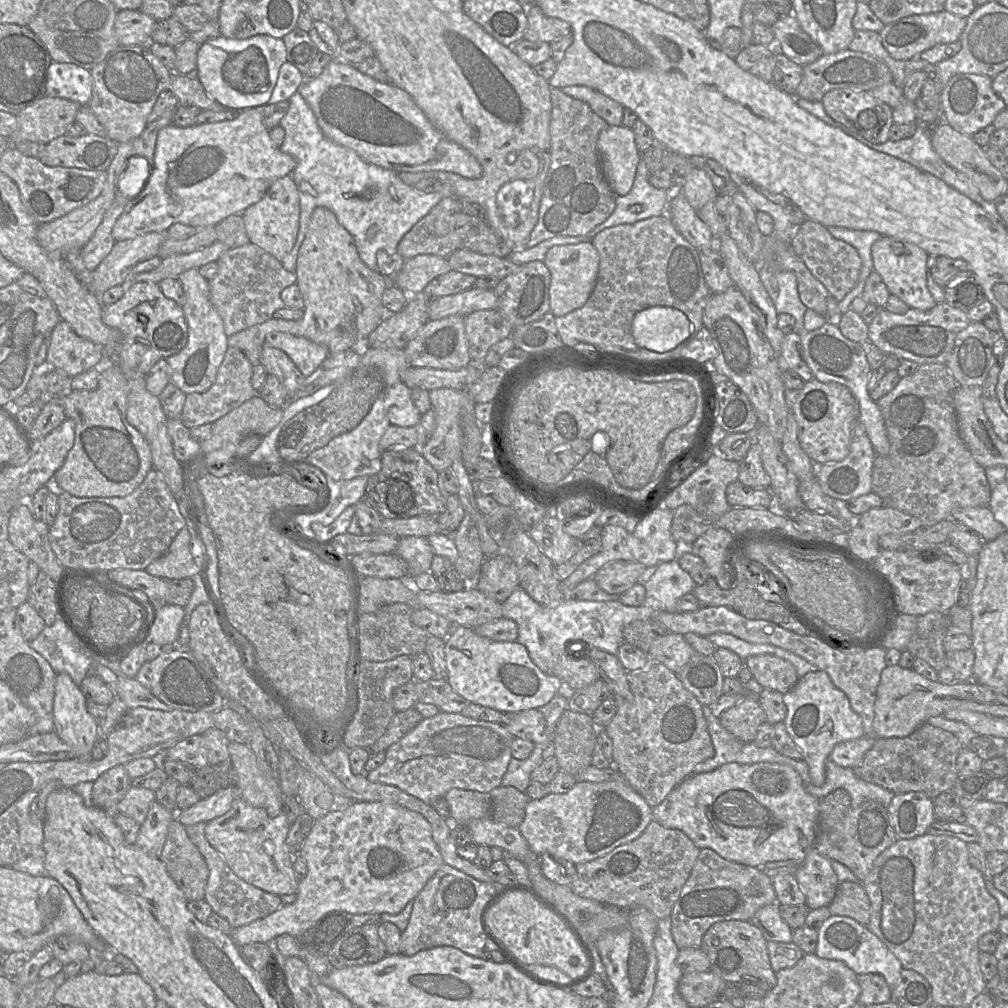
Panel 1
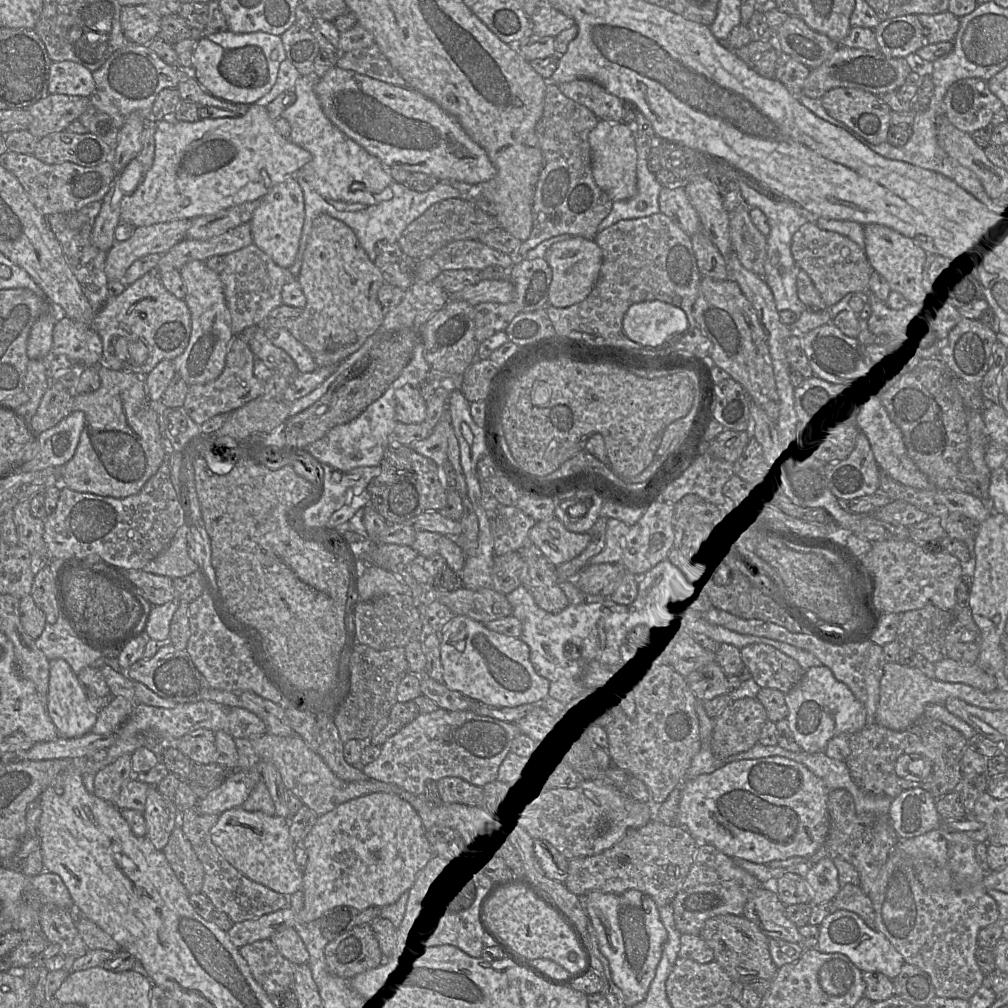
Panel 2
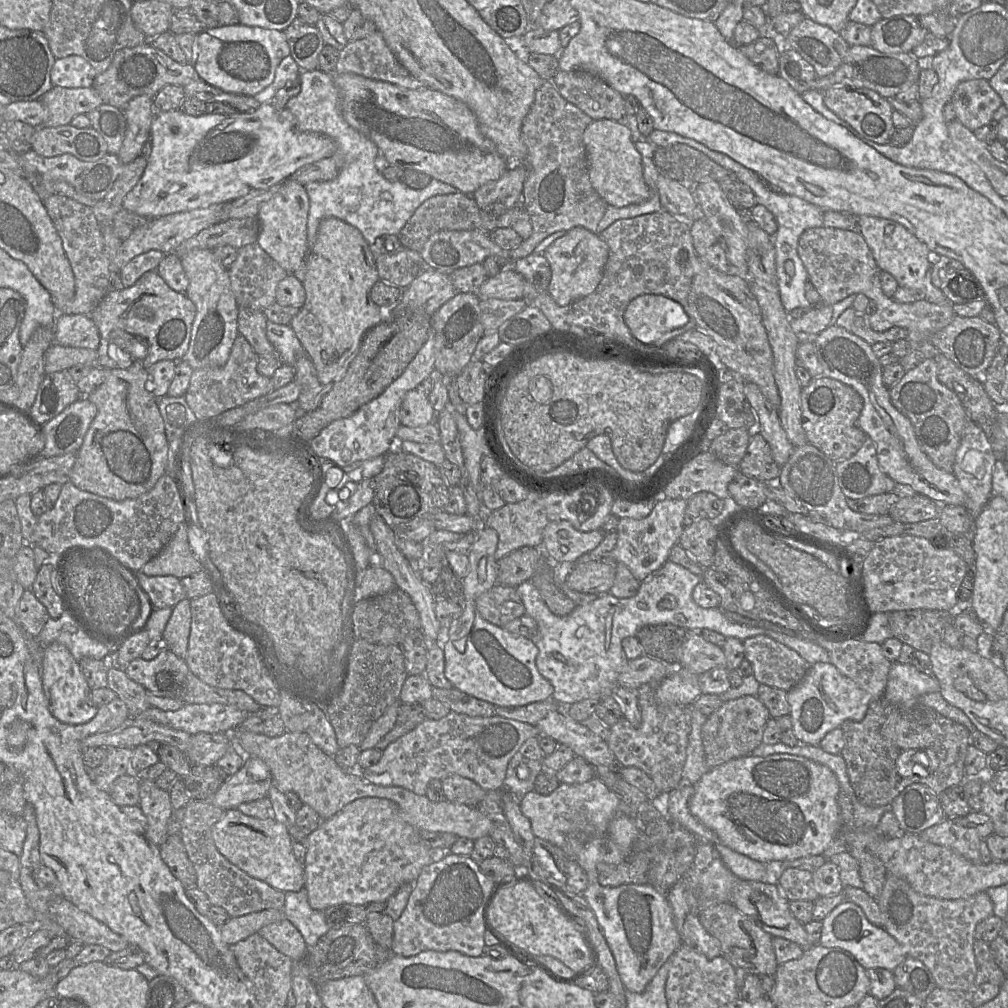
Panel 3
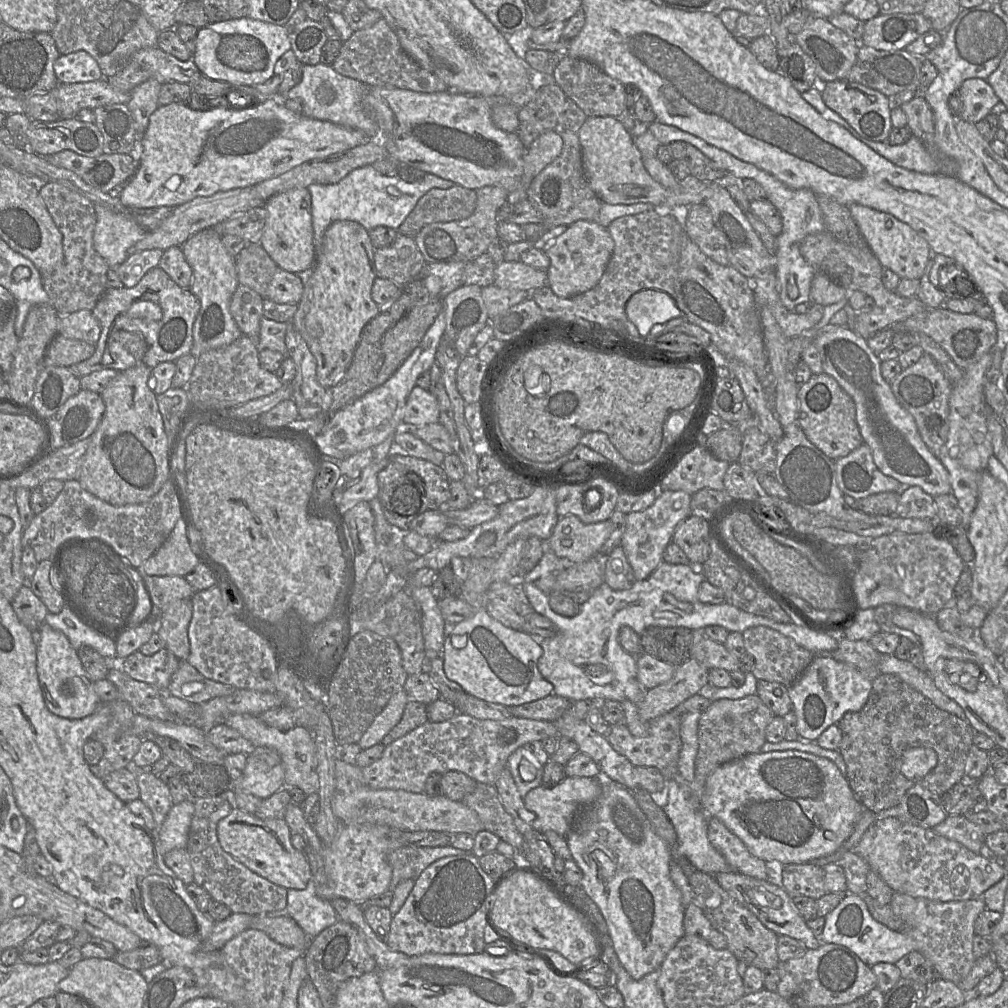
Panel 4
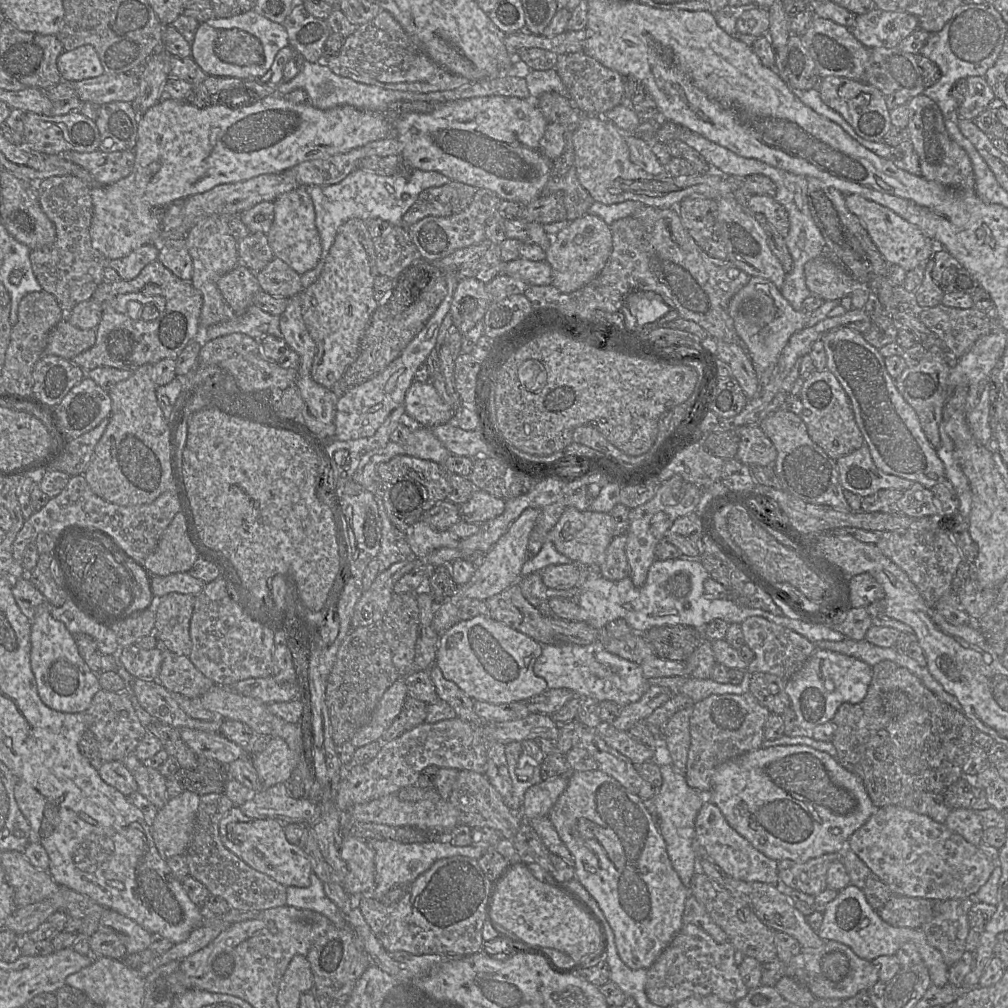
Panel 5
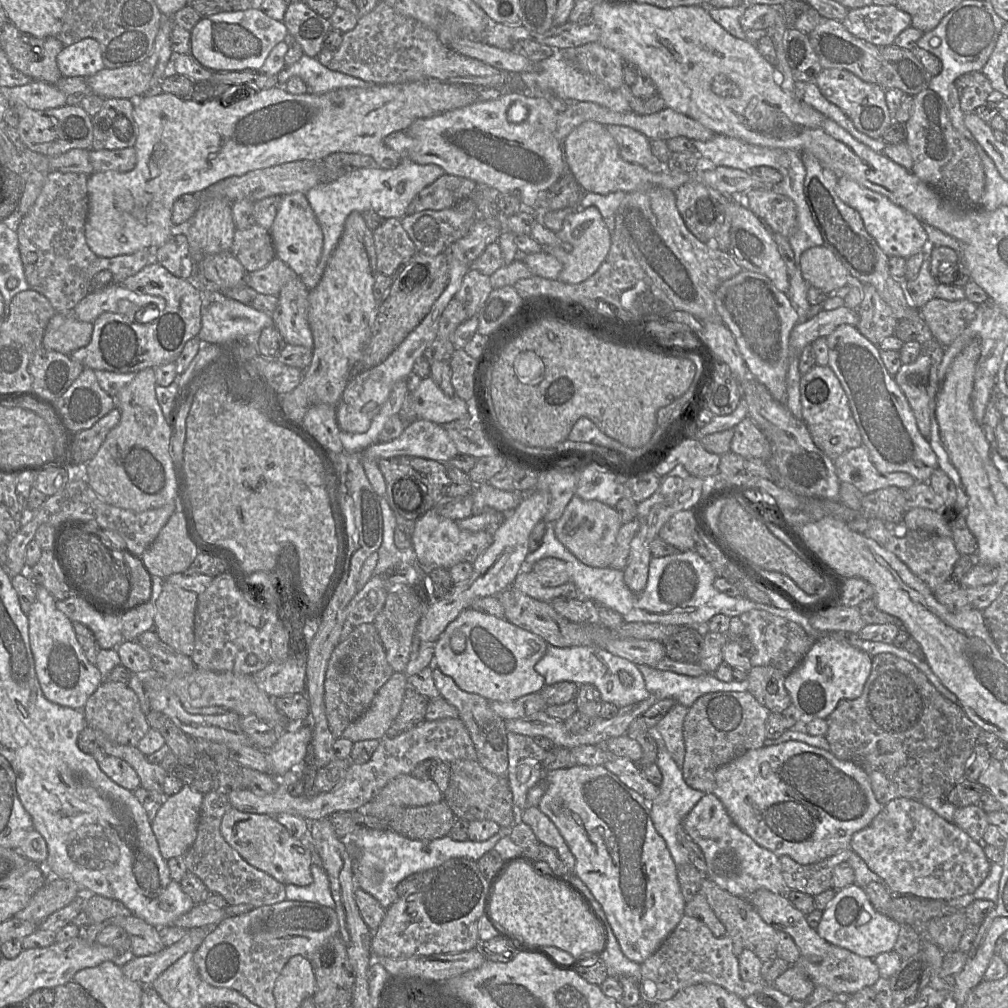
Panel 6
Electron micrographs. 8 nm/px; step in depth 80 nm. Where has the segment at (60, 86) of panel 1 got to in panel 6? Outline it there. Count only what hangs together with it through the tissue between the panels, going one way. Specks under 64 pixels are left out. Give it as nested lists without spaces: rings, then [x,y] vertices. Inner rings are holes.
[[[93,38],[64,47],[57,56],[57,65],[63,77],[88,78],[105,68],[100,45]]]

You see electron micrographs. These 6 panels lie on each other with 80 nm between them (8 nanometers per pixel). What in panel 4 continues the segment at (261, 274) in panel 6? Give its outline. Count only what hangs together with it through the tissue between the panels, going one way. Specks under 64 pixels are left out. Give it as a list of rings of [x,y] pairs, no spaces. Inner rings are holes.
[[[278,268],[267,290],[266,298],[279,304],[298,304],[304,289],[298,274]]]

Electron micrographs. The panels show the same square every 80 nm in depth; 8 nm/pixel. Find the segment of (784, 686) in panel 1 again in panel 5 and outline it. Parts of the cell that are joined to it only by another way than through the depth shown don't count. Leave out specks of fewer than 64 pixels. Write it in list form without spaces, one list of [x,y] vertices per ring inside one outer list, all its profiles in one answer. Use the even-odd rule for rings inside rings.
[[[750,616],[741,623],[745,644],[752,650],[753,659],[747,667],[750,674],[761,672],[776,675],[785,681],[792,677],[814,653],[814,644],[797,632],[760,616]]]

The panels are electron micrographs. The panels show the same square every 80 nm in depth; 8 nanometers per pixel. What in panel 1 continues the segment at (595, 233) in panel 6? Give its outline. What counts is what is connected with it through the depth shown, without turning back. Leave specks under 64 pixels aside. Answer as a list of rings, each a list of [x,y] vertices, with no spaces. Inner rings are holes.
[[[591,242],[556,245],[551,247],[544,259],[550,271],[549,287],[550,312],[555,316],[564,316],[584,306],[591,295],[599,270],[599,253]]]

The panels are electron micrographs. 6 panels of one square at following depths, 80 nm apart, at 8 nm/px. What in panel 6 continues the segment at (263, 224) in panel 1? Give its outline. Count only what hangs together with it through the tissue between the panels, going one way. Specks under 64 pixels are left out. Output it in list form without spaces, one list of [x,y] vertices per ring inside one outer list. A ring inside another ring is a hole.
[[[295,192],[282,196],[270,229],[276,257],[287,264],[297,276],[312,272],[322,254],[323,233],[306,194]]]

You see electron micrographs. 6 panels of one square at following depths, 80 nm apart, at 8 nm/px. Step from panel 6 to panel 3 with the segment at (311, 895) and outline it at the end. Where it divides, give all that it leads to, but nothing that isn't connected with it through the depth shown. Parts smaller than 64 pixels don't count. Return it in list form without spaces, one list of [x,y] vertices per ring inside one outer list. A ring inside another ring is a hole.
[[[307,890],[286,891],[283,913],[302,934],[308,949],[314,947],[321,936],[330,929],[324,911],[314,910],[308,902]]]

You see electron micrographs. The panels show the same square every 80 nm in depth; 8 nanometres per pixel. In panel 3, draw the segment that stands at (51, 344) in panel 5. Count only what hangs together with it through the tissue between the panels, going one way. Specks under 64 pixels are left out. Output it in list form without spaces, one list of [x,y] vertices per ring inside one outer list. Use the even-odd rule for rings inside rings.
[[[54,342],[45,354],[45,373],[66,371],[75,365],[92,363],[96,359],[95,350],[67,347]]]

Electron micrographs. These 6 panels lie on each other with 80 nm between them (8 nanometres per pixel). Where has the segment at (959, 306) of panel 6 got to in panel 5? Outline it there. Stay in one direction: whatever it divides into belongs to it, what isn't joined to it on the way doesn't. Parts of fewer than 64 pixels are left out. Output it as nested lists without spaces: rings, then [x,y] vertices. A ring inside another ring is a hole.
[[[942,303],[919,309],[918,317],[945,346],[950,367],[964,356],[980,337],[991,332],[993,323],[997,323],[989,314],[974,307],[960,309],[947,307]]]

